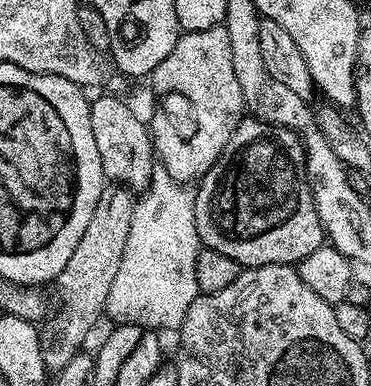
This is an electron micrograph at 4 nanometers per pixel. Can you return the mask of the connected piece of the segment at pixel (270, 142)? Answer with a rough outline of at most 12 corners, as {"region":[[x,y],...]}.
{"region":[[242,118],[195,229],[242,269],[326,242],[294,132]]}

